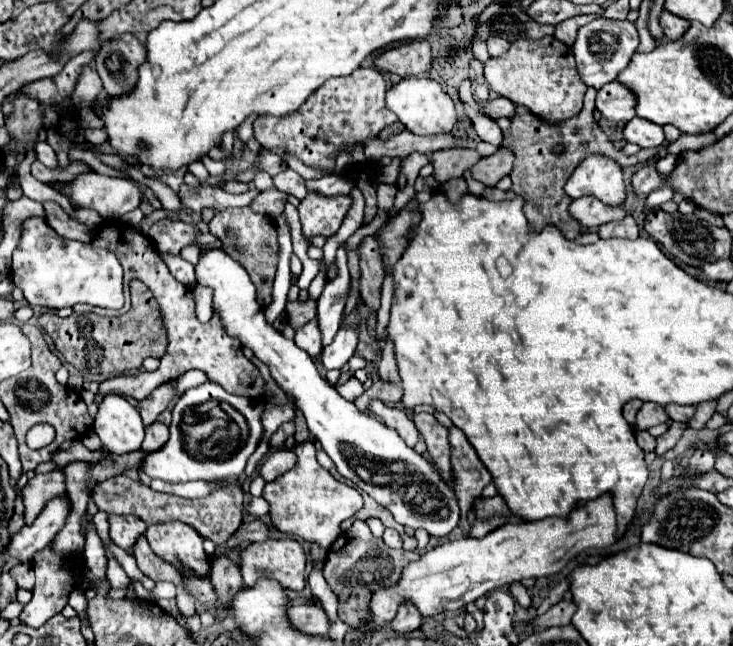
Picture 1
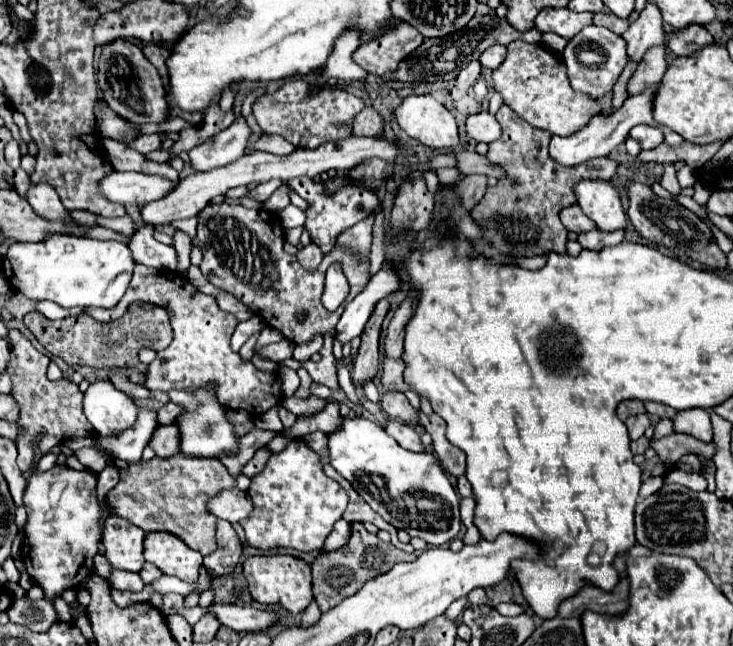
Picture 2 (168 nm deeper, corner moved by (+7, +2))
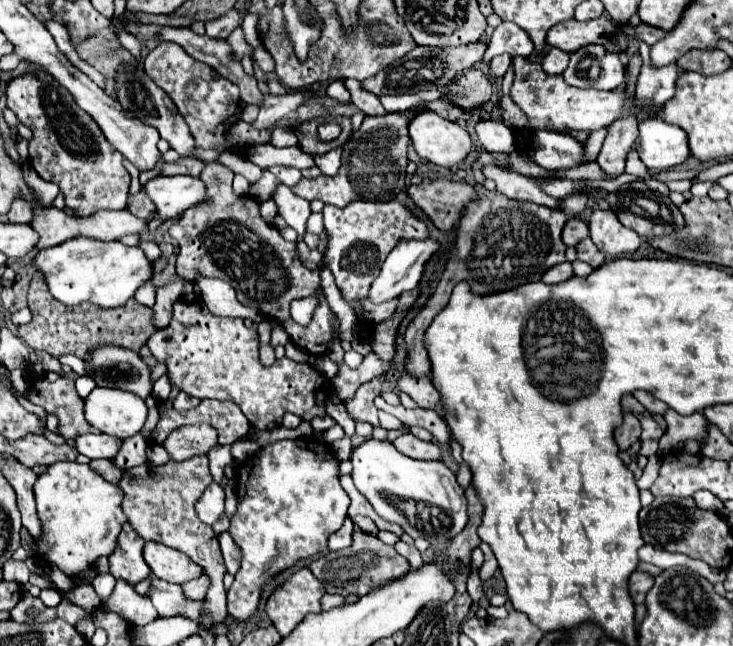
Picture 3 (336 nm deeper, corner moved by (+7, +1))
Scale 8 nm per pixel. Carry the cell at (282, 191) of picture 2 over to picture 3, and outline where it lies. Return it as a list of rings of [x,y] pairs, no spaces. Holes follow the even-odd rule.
[[[432,101],[420,107],[414,107],[408,113],[386,113],[378,117],[366,117],[360,129],[352,135],[352,139],[342,149],[342,167],[336,175],[318,175],[314,179],[300,179],[292,191],[306,199],[320,199],[334,207],[346,207],[352,201],[392,201],[400,191],[406,189],[406,167],[408,167],[408,123],[416,117],[416,113],[430,109],[444,119],[458,121],[464,111],[456,109],[456,105],[448,105],[444,101]]]

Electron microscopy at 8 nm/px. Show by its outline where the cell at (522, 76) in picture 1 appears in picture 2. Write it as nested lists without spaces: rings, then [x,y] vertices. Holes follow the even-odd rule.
[[[524,40],[508,44],[506,60],[492,72],[492,82],[494,90],[504,98],[504,104],[522,116],[522,120],[558,136],[570,136],[580,130],[592,114],[600,112],[600,106],[594,100],[572,90],[564,60],[542,44],[530,44]]]

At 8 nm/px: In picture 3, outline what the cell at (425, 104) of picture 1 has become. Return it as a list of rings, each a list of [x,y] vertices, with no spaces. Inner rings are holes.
[[[432,111],[418,113],[408,129],[412,145],[422,161],[450,169],[462,163],[472,151],[468,131]]]

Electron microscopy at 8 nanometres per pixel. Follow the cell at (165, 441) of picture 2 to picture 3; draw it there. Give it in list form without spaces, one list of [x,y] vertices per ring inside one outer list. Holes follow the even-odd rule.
[[[208,423],[184,425],[168,435],[164,441],[164,449],[176,461],[186,461],[196,455],[208,455],[212,447],[218,445],[218,433]]]

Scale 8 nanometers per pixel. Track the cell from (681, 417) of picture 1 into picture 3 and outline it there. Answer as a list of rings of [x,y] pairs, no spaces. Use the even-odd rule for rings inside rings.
[[[634,391],[632,393],[644,407],[646,407],[646,411],[650,411],[650,413],[664,413],[666,411],[666,403],[662,403],[660,399],[656,399],[656,397],[652,397],[650,393],[646,393],[646,391]]]

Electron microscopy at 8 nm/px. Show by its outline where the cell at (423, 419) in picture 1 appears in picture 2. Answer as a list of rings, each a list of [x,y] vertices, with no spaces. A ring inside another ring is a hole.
[[[386,392],[382,396],[382,400],[380,400],[380,406],[382,406],[382,410],[390,418],[408,422],[412,426],[418,426],[420,424],[420,410],[414,408],[402,392]]]

